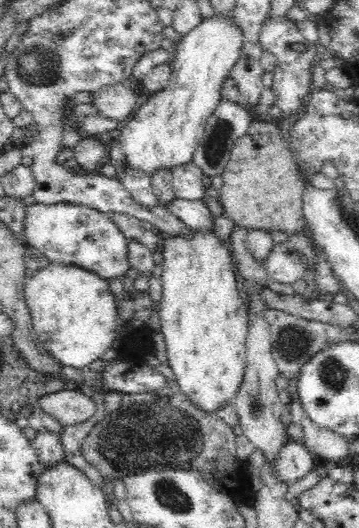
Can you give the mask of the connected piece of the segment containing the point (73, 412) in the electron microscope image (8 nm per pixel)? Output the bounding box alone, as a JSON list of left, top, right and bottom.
[36,385,97,426]

